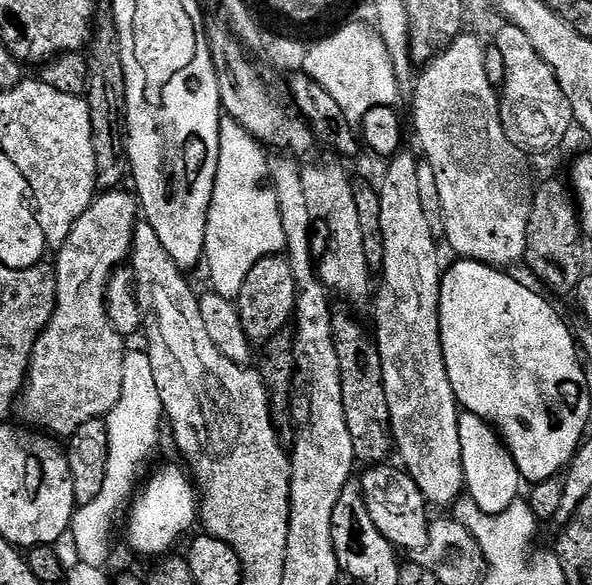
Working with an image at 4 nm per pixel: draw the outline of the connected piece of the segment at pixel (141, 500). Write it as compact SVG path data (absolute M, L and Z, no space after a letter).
M182 465L179 466L161 467L147 483L142 483L141 489L130 503L129 513L126 515L127 542L139 554L163 556L174 551L171 549L178 544L179 537L191 525L196 525L199 509L197 486L192 475Z

